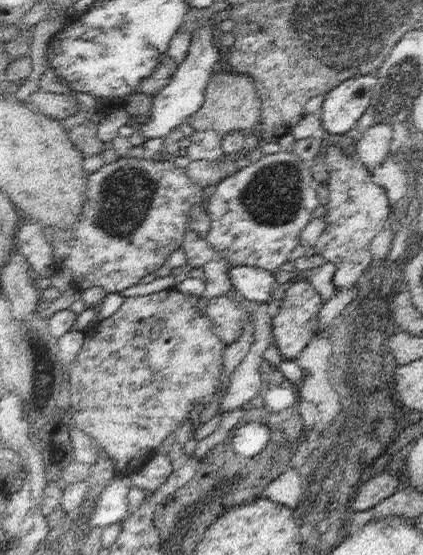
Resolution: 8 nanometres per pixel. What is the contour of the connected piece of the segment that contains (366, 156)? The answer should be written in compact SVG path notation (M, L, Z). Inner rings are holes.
M383 123L377 126L372 126L369 132L360 140L356 146L357 153L362 161L375 172L375 168L379 164L383 164L385 160L391 158L394 134L397 130L397 125L393 123Z

